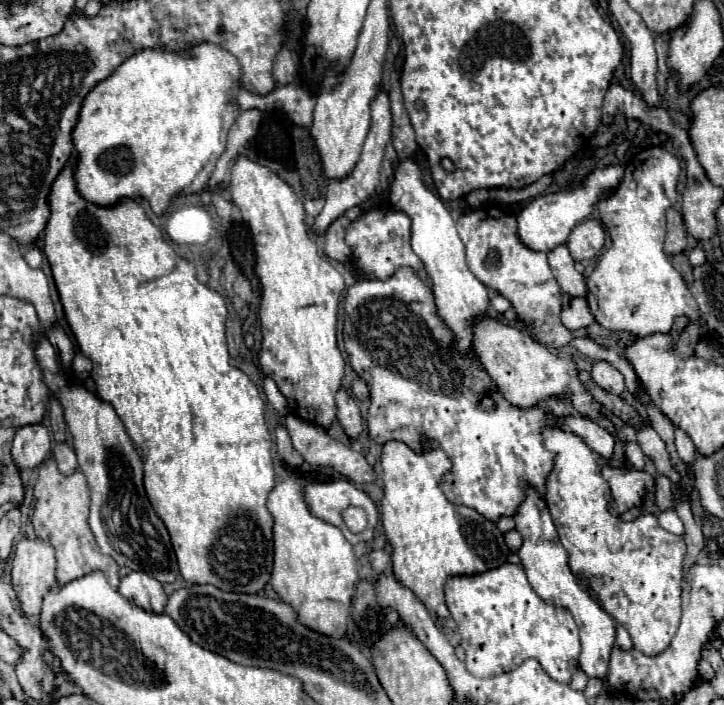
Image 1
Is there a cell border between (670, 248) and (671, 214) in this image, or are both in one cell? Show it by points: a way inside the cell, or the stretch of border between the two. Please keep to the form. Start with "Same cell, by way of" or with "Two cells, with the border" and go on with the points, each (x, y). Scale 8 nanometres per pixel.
Same cell, by way of (676, 233)

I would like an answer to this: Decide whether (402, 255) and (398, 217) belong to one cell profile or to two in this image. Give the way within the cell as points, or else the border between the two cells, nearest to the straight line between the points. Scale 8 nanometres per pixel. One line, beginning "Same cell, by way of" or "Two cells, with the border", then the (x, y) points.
Same cell, by way of (404, 225)

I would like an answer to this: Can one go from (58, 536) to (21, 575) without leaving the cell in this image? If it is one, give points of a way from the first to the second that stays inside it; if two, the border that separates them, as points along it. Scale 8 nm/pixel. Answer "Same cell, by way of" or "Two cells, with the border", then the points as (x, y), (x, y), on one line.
Two cells, with the border (34, 536), (45, 539), (54, 546), (58, 585)

